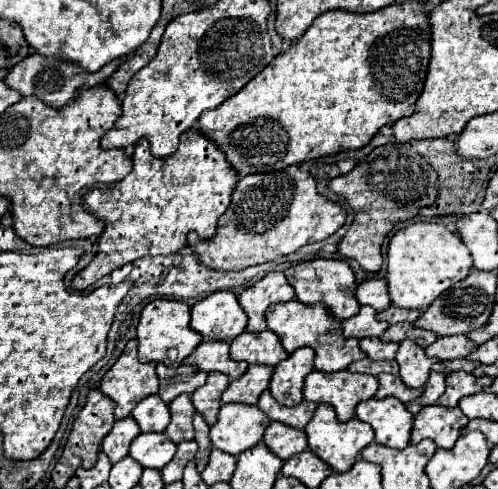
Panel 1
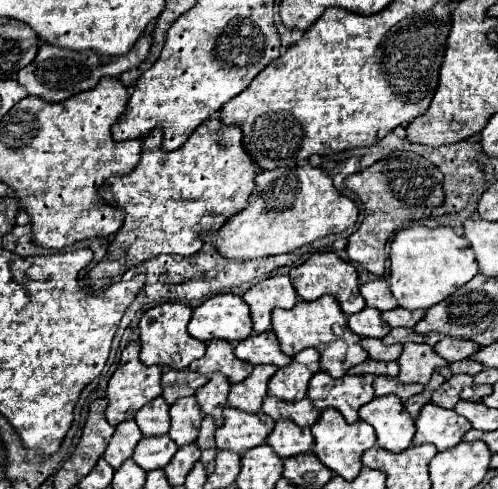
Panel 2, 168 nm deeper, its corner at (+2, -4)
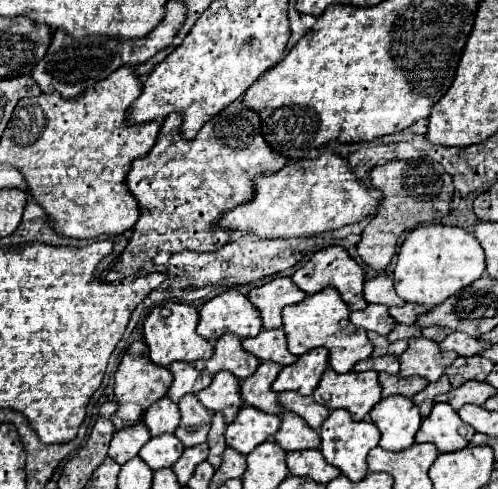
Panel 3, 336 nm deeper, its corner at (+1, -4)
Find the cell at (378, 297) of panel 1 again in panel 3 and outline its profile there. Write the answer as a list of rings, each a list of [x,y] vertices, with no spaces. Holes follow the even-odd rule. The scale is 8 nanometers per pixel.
[[[376,276],[366,280],[364,284],[364,298],[370,304],[384,304],[384,306],[402,306],[404,300],[394,290],[394,280],[390,276]]]

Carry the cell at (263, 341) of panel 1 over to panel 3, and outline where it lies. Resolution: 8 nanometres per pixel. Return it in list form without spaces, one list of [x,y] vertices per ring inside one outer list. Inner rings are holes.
[[[282,328],[262,330],[254,338],[244,338],[242,346],[246,348],[246,352],[258,356],[260,360],[272,360],[272,362],[278,362],[280,366],[288,366],[288,364],[294,364],[298,360],[298,356],[288,352],[286,332]]]

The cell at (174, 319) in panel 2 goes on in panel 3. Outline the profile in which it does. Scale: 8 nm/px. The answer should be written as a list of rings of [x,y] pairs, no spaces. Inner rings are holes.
[[[162,302],[156,306],[144,322],[144,342],[150,348],[150,358],[158,366],[170,366],[172,362],[196,362],[200,358],[210,358],[214,354],[214,346],[210,340],[196,334],[198,326],[198,310],[178,302]]]

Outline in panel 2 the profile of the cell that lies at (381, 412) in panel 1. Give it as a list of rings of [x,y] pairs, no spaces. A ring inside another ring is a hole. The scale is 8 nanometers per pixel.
[[[381,396],[361,406],[359,418],[377,432],[377,444],[389,452],[407,450],[413,442],[415,422],[397,396]]]

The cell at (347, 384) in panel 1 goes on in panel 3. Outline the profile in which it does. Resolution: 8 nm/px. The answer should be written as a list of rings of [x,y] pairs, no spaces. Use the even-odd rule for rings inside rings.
[[[328,368],[322,374],[318,388],[314,390],[314,400],[328,410],[344,408],[354,420],[364,420],[368,412],[382,400],[382,388],[378,382],[378,372],[348,372],[338,374]]]

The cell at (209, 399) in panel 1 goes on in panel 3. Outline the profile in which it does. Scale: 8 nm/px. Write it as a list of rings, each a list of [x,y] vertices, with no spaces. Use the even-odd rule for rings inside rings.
[[[218,372],[212,378],[212,384],[198,392],[198,398],[210,412],[222,412],[228,424],[244,406],[244,400],[240,396],[240,380],[230,376],[230,372]]]

